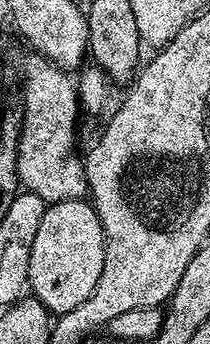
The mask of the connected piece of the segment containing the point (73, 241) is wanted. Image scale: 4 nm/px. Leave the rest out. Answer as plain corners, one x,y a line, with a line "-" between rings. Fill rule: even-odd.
70,199
47,205
44,216
40,220
40,232
36,232
36,240
32,240
32,256
28,264
28,283
33,297
42,302
51,315
67,314
76,308
76,304
84,304
88,296
92,296
92,288
96,288
96,280
100,280
100,272
104,268
104,252
106,237
93,205
86,200

